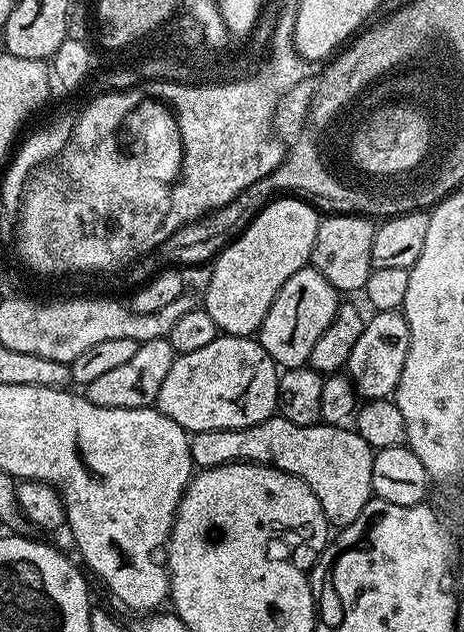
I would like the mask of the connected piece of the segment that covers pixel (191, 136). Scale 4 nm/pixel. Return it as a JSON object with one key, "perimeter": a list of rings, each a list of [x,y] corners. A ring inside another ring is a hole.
{"perimeter":[[[240,80],[214,82],[207,86],[187,86],[186,84],[145,81],[142,86],[143,92],[147,98],[153,98],[155,102],[162,102],[171,110],[172,115],[176,118],[178,124],[178,132],[180,133],[180,146],[184,150],[182,156],[182,168],[180,169],[180,181],[177,182],[177,188],[172,194],[172,214],[168,214],[168,230],[172,230],[172,226],[182,229],[187,222],[195,222],[197,218],[202,218],[212,211],[222,208],[226,204],[233,202],[238,195],[246,188],[250,188],[250,184],[254,184],[258,180],[262,180],[268,174],[274,172],[285,161],[286,142],[276,138],[276,134],[272,131],[272,117],[275,119],[278,114],[278,104],[273,101],[260,100],[260,86],[244,86]]]}

